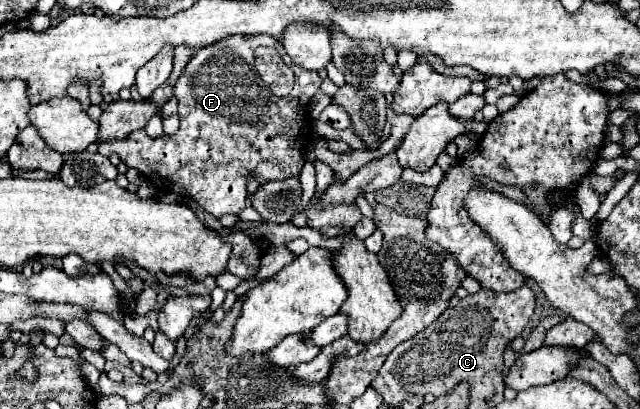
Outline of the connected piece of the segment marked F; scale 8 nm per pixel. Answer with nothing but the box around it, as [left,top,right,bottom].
[98,35,322,217]

